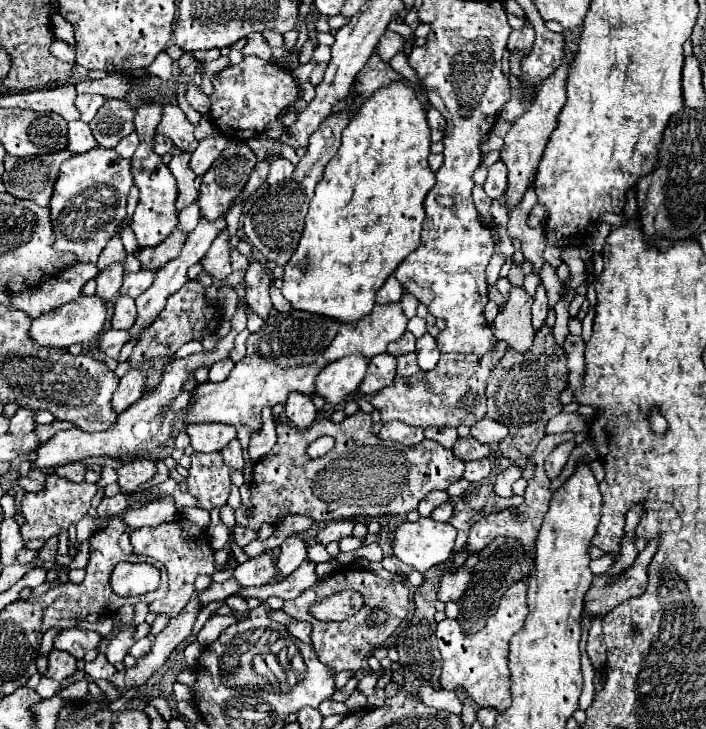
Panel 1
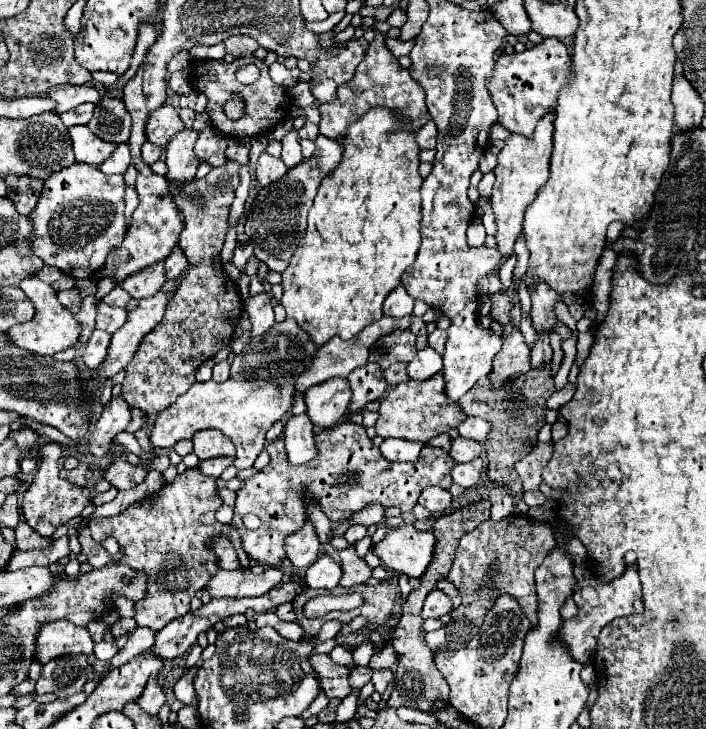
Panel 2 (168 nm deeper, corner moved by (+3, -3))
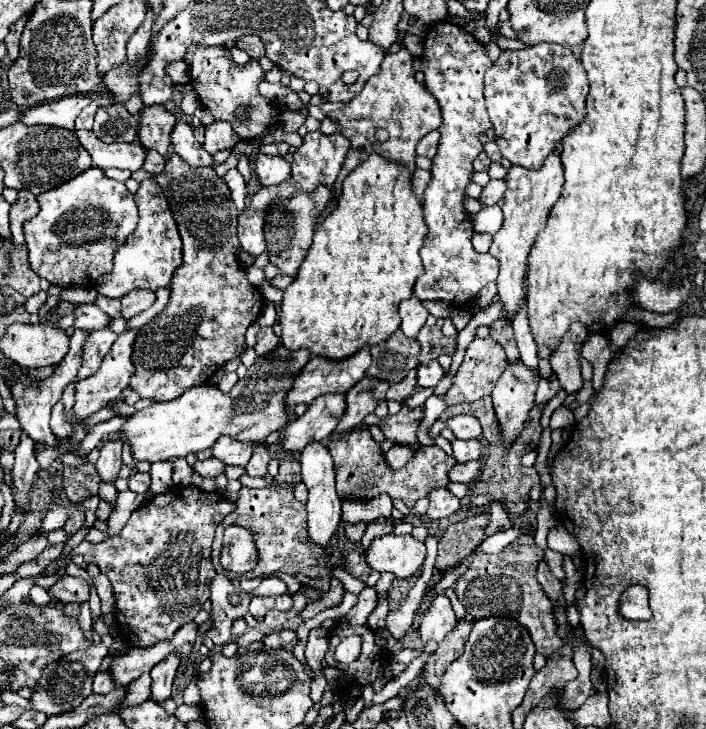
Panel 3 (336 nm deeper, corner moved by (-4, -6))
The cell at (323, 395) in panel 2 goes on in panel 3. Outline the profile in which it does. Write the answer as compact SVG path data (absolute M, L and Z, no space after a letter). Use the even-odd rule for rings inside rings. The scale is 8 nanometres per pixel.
M319 396L303 416L295 418L285 428L283 448L293 454L301 452L311 440L323 442L331 438L337 422L341 420L341 412L345 412L345 396Z

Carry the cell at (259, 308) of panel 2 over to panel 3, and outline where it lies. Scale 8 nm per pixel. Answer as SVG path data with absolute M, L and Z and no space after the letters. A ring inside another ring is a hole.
M263 326L257 334L257 344L255 344L255 352L261 356L261 354L267 354L271 352L275 346L279 344L279 338L275 336L275 332L269 328L269 326Z

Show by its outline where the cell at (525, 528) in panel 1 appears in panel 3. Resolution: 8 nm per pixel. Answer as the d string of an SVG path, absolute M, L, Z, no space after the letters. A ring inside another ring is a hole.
M521 536L513 540L501 554L473 554L473 562L467 572L455 582L455 594L465 606L467 614L473 618L487 616L511 616L519 620L535 642L537 652L551 656L561 646L561 636L557 634L553 604L545 596L541 584L537 584L537 564L543 560L543 550L535 544L533 536Z

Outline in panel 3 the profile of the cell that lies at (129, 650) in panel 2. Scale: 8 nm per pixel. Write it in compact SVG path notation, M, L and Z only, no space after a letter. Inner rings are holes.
M105 670L105 672L97 672L95 676L95 682L93 682L93 692L95 694L109 694L111 690L115 690L115 684L111 680L111 672Z

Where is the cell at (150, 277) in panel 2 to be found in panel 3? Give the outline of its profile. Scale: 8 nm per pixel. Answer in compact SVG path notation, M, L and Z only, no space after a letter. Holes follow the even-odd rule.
M135 288L135 292L129 292L125 298L121 298L121 316L129 320L139 312L147 310L153 302L155 302L155 292L145 292L145 288Z

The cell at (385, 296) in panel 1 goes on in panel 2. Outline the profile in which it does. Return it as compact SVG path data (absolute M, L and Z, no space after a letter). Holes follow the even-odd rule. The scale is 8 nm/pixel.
M398 285L384 301L384 315L394 317L394 319L412 315L412 309L414 309L414 299L406 293L402 285Z

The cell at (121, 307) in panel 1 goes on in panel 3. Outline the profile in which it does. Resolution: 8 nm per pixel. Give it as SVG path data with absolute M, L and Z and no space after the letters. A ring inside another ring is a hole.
M81 304L75 312L73 328L99 330L99 328L107 328L109 322L111 322L111 316L105 316L105 312L101 312L101 308L97 308L95 304Z

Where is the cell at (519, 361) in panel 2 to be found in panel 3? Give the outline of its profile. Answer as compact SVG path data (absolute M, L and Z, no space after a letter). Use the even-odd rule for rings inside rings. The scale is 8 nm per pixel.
M515 360L507 364L499 382L495 384L491 396L505 446L509 446L523 430L527 412L535 402L539 378L539 372L533 372L521 360Z

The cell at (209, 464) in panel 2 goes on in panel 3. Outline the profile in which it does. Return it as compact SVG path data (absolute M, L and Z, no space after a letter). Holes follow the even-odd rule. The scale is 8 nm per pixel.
M209 458L209 460L197 462L197 464L193 466L193 470L195 470L197 474L201 474L203 478L217 478L219 474L225 472L225 464L223 464L221 460L217 460L217 458Z

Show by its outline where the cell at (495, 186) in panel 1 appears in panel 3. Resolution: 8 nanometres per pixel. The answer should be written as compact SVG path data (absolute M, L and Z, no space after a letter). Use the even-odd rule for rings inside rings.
M491 180L491 182L483 188L479 200L481 200L483 204L487 204L487 206L493 206L493 204L497 204L497 202L503 198L505 188L507 188L507 184L505 184L503 180Z

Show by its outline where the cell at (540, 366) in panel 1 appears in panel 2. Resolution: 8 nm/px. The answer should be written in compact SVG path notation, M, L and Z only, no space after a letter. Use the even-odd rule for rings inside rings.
M550 367L532 369L530 373L518 377L510 389L490 389L488 383L478 383L456 403L466 415L482 417L490 423L488 439L484 441L484 451L488 457L486 475L498 487L508 487L514 497L522 497L522 481L514 469L516 461L520 461L530 449L536 445L536 435L544 425L544 403L554 393L554 379L550 377Z

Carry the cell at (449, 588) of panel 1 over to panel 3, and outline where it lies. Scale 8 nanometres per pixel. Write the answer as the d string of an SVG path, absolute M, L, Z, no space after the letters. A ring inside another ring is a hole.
M437 594L421 620L419 634L423 644L427 644L429 640L441 642L455 628L455 624L457 624L457 618L449 598L445 594Z

